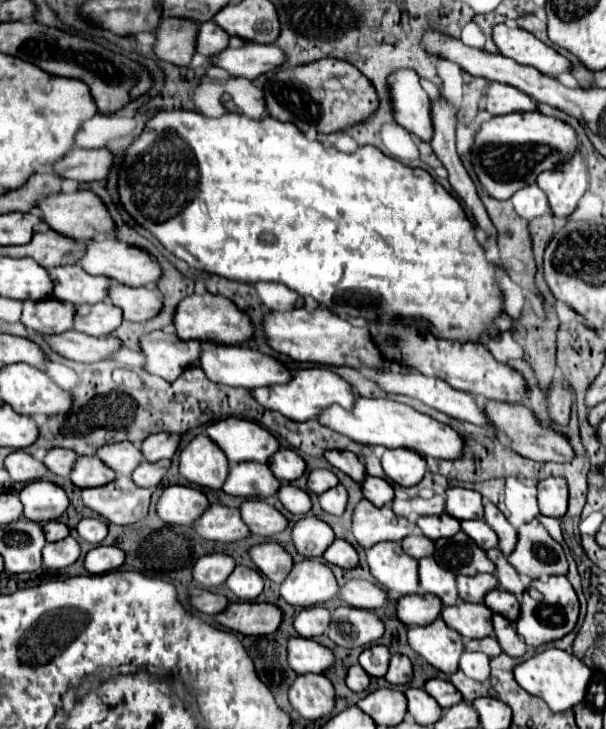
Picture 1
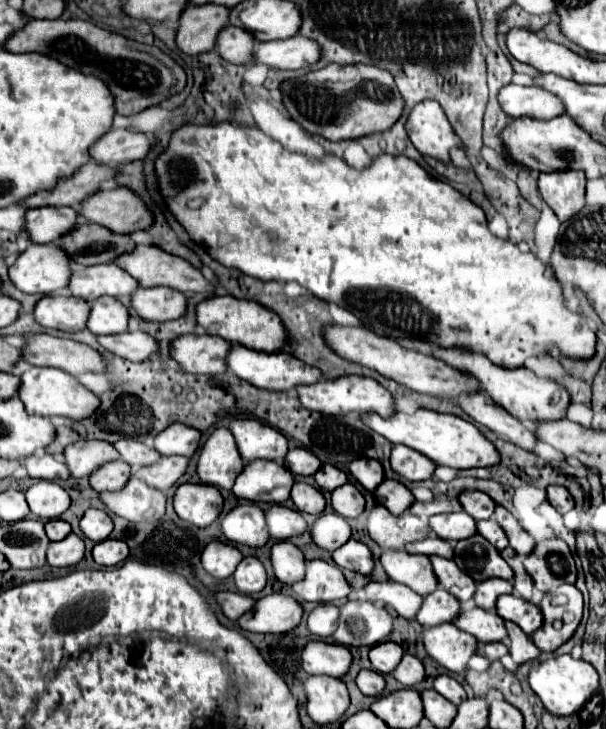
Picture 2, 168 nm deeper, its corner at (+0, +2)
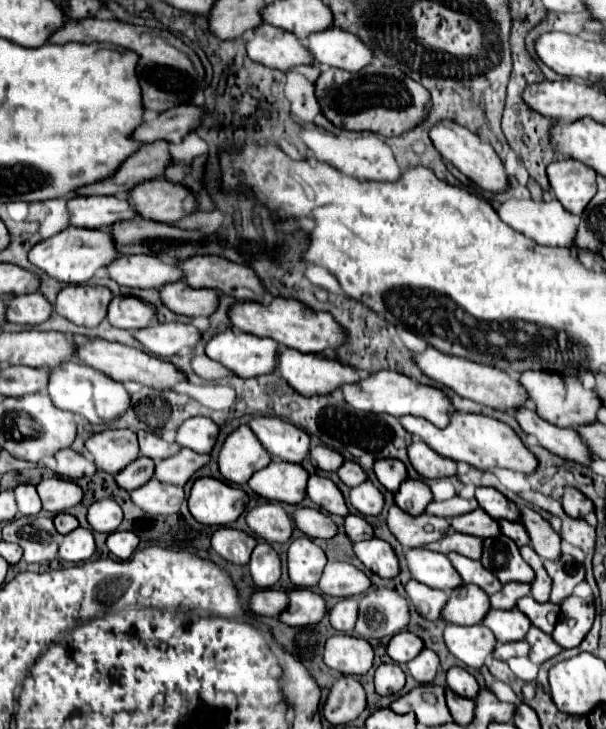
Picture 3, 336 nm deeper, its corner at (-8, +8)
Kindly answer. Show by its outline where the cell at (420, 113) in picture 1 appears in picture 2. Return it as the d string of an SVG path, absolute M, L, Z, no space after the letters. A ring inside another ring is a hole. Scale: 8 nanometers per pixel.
M420 102L406 122L408 136L412 144L424 154L438 162L450 162L452 148L464 148L462 140L452 130L448 118L440 110L438 102Z

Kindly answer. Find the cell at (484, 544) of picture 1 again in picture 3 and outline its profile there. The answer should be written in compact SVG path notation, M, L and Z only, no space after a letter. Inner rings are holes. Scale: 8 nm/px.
M500 520L498 524L500 524L500 532L502 532L504 536L512 538L518 546L524 546L524 544L528 544L528 542L530 542L530 540L528 540L528 534L526 534L526 530L524 530L524 526L522 526L520 522Z

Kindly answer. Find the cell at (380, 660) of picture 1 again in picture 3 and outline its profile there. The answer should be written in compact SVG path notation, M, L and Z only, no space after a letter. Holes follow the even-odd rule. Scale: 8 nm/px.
M398 632L386 646L388 656L396 662L396 664L406 664L410 662L414 656L420 654L420 650L424 648L424 642L412 634L412 632Z

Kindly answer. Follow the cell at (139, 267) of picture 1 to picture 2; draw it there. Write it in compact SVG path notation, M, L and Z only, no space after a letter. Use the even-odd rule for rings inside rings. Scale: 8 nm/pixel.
M136 246L136 250L132 254L124 254L122 260L116 260L116 264L120 264L124 270L128 270L144 288L152 288L152 286L168 286L174 288L178 292L216 292L216 284L210 282L208 278L204 278L204 274L194 268L190 262L186 262L180 256L168 254L156 246Z

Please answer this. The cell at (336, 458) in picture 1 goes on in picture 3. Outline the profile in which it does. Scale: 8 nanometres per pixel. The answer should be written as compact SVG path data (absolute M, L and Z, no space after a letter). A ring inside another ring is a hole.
M384 458L374 462L374 474L384 488L388 488L390 492L396 492L406 478L406 466L400 460Z

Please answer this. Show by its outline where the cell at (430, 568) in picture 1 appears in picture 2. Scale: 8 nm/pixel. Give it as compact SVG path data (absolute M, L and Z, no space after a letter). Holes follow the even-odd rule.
M430 556L434 572L438 576L438 582L444 590L448 590L450 594L454 594L464 606L472 604L472 596L476 592L476 582L472 580L472 576L464 574L454 560L446 560L442 556Z

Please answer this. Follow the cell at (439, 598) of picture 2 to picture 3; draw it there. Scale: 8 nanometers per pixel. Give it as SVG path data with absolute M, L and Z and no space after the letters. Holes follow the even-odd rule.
M464 584L450 592L450 598L442 608L442 620L460 626L474 626L486 616L488 610L488 596L478 586Z

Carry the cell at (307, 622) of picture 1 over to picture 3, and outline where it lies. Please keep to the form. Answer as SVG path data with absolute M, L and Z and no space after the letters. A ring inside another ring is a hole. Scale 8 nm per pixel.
M344 598L330 610L330 624L338 632L350 634L358 616L358 600L356 598Z

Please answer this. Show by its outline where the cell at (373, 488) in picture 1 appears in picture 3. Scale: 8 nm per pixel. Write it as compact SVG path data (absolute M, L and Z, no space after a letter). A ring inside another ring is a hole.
M408 478L400 484L400 490L394 494L396 506L400 506L404 512L408 512L412 516L422 514L430 500L432 500L432 492L422 480Z

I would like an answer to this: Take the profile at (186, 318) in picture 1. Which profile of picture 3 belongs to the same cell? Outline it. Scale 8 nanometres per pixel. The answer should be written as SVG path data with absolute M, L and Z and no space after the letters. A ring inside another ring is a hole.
M272 298L268 304L240 300L228 308L228 320L234 328L238 328L242 332L272 338L274 342L300 350L300 352L324 352L326 348L328 348L328 352L332 352L346 340L344 332L334 322L332 314L310 310L302 302L290 300L290 298Z

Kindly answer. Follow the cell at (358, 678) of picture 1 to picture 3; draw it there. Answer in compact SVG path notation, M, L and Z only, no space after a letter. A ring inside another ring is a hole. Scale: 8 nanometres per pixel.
M382 664L376 668L374 674L374 684L376 684L376 692L380 696L388 696L388 694L396 694L404 688L404 672L398 664Z

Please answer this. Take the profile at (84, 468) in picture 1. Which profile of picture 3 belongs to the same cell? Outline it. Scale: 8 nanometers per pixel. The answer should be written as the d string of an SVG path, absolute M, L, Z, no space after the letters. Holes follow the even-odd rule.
M136 458L134 462L130 462L124 470L120 470L114 480L120 488L124 490L134 490L134 488L140 488L144 482L148 482L152 478L152 472L154 472L154 462L150 458Z

